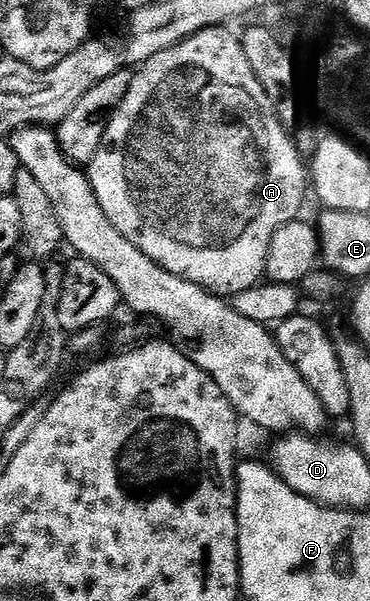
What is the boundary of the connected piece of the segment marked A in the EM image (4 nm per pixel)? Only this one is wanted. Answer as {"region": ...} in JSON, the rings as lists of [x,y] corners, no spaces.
{"region":[[[212,27],[195,33],[187,41],[175,45],[171,49],[163,49],[163,53],[151,57],[151,61],[140,64],[136,68],[131,89],[127,97],[119,105],[119,109],[109,119],[107,133],[103,133],[103,145],[99,145],[99,153],[87,165],[87,174],[91,181],[91,189],[95,189],[95,197],[99,197],[99,205],[103,213],[107,213],[107,221],[135,245],[151,261],[163,265],[171,273],[183,277],[187,281],[195,281],[195,285],[206,287],[215,295],[232,297],[262,282],[267,265],[267,249],[271,245],[271,237],[283,225],[302,214],[301,206],[305,203],[305,187],[307,191],[307,163],[301,160],[297,147],[293,144],[290,132],[279,121],[273,108],[273,102],[267,97],[263,85],[255,77],[251,65],[247,65],[247,57],[241,48],[241,40],[232,35],[225,27]]]}

